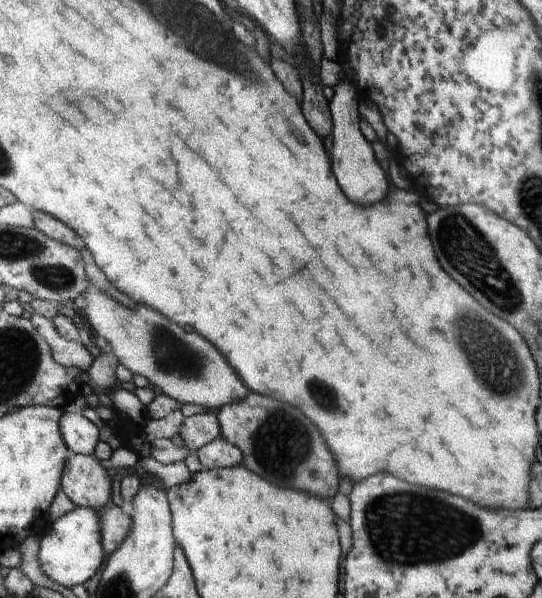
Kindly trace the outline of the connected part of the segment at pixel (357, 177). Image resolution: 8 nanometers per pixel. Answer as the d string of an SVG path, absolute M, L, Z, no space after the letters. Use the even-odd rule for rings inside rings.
M347 78L339 80L335 87L335 98L330 101L332 120L332 157L335 166L335 176L339 176L339 184L343 184L343 192L355 200L355 204L375 204L381 202L387 192L389 184L385 180L383 170L375 162L375 154L371 144L359 132L359 112L357 112L357 91L362 85L354 84Z

